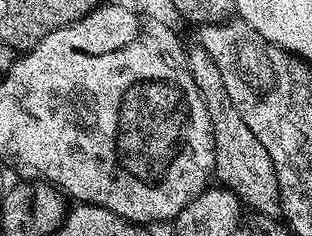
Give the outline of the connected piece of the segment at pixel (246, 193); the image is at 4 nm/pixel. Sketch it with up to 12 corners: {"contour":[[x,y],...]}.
{"contour":[[211,53],[184,56],[211,117],[216,182],[281,215],[275,165],[243,122]]}

